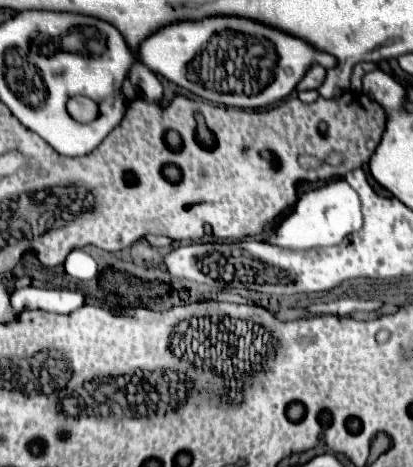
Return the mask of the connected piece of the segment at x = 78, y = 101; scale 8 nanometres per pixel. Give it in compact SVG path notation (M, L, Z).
M73 96L67 102L67 112L71 112L71 118L77 118L77 122L91 122L97 118L95 102L85 96Z

